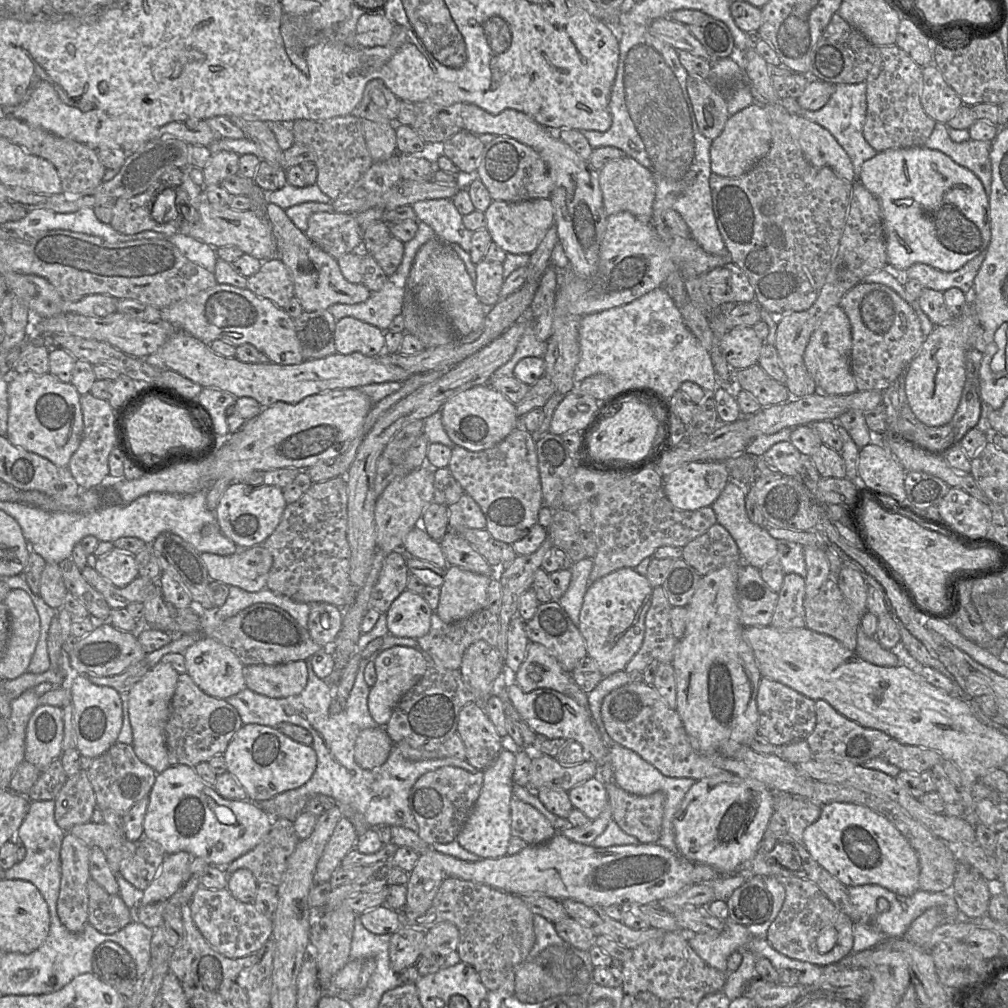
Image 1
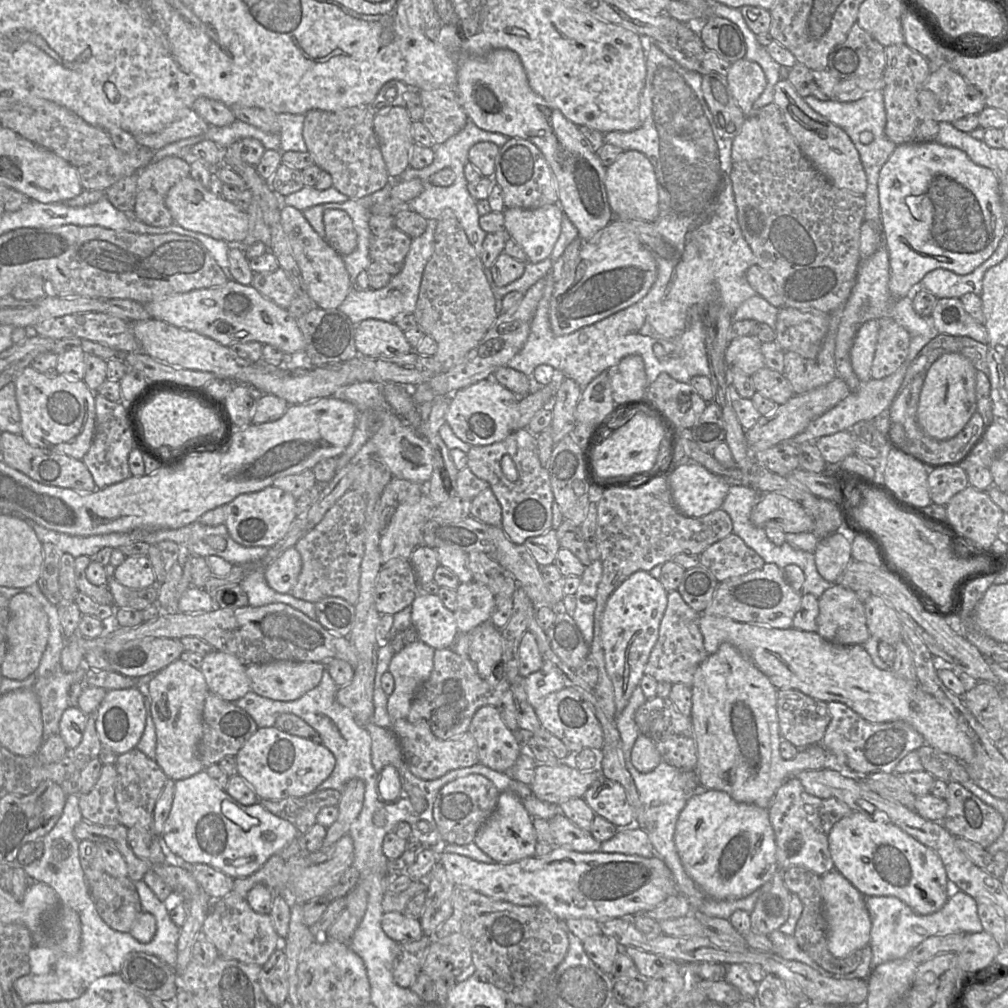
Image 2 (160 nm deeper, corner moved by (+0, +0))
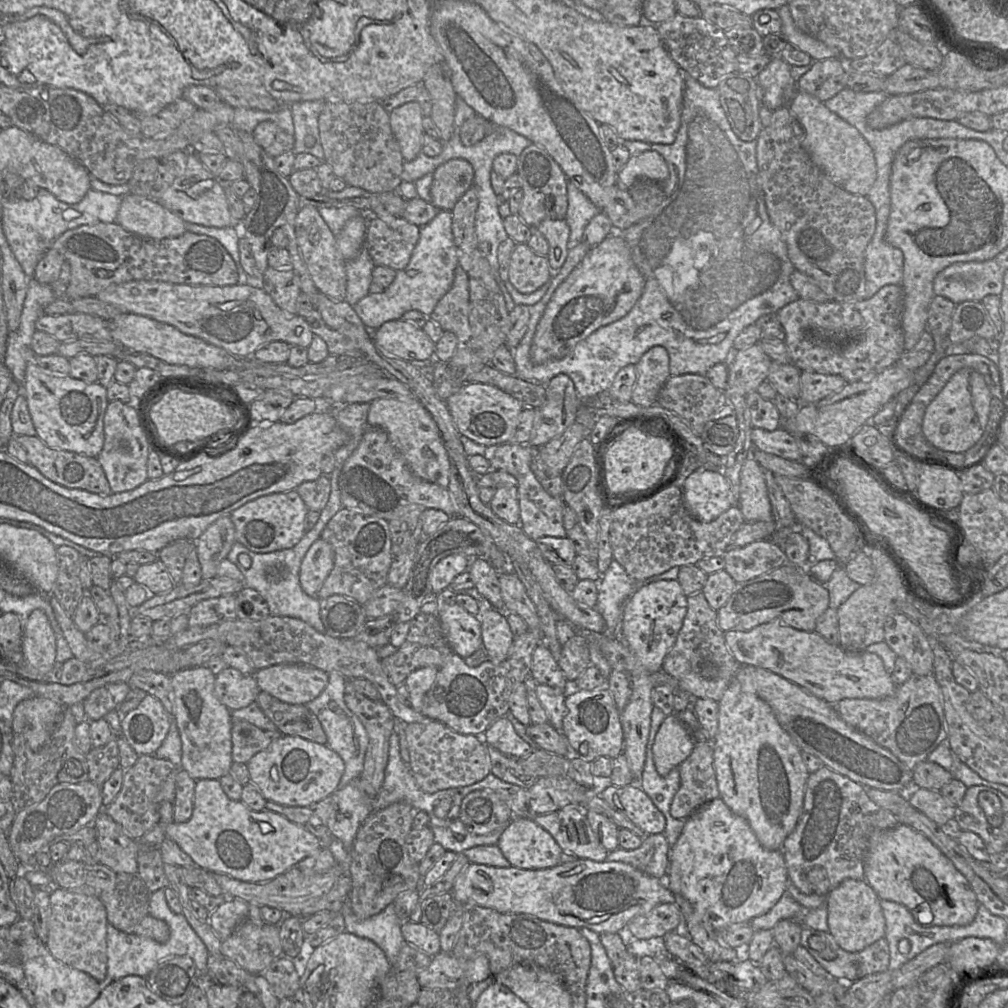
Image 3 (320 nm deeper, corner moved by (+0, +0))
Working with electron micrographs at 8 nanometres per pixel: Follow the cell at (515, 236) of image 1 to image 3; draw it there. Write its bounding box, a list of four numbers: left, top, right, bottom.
[536,220,570,272]

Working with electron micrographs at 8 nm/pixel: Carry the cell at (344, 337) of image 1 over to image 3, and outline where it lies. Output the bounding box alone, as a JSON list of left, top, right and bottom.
[372,319,435,363]

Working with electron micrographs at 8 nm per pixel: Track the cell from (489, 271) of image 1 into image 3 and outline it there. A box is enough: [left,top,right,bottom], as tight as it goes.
[509,243,554,294]

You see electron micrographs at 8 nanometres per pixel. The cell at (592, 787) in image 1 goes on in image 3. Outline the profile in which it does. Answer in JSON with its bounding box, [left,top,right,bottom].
[598,784,666,835]

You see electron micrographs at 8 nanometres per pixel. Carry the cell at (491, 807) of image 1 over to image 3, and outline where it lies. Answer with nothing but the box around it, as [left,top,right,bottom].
[496,816,563,870]

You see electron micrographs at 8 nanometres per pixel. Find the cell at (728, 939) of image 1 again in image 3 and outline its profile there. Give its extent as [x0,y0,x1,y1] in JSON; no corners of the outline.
[800,927,890,988]

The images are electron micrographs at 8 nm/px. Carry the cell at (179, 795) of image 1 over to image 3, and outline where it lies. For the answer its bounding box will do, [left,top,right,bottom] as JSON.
[136,779,323,883]

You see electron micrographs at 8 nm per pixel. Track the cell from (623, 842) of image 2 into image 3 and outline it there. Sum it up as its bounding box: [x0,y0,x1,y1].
[606,834,670,880]

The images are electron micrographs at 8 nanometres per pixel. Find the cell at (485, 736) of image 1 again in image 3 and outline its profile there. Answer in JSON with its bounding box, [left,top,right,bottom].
[481,717,534,759]

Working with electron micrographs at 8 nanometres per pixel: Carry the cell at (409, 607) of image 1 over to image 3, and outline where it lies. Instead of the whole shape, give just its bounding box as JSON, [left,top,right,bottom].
[437,603,482,659]

